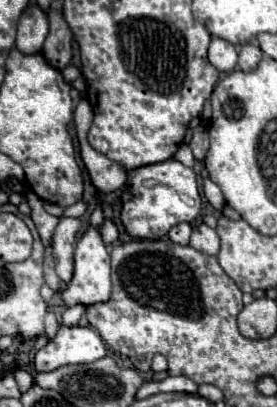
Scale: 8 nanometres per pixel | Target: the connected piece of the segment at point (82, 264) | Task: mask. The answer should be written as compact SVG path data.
M96 207L92 211L90 217L90 227L88 231L80 237L80 241L76 243L76 251L74 251L74 275L70 279L70 283L66 285L64 291L60 291L60 297L64 301L66 307L74 307L74 305L98 305L98 303L106 303L110 299L110 255L106 251L106 245L100 239L100 233L96 231L96 227L102 223L104 215L102 209Z

